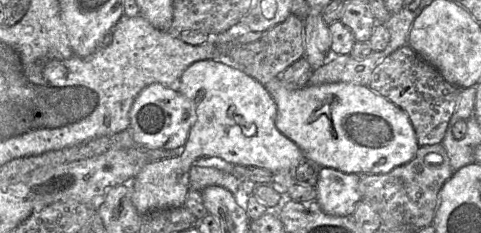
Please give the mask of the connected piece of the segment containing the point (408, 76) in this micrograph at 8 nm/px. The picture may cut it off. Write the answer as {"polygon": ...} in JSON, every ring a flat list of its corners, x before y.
{"polygon":[[408,44,388,55,373,70,368,87,404,110,414,128,419,146,441,143,456,108,461,89,448,83]]}

